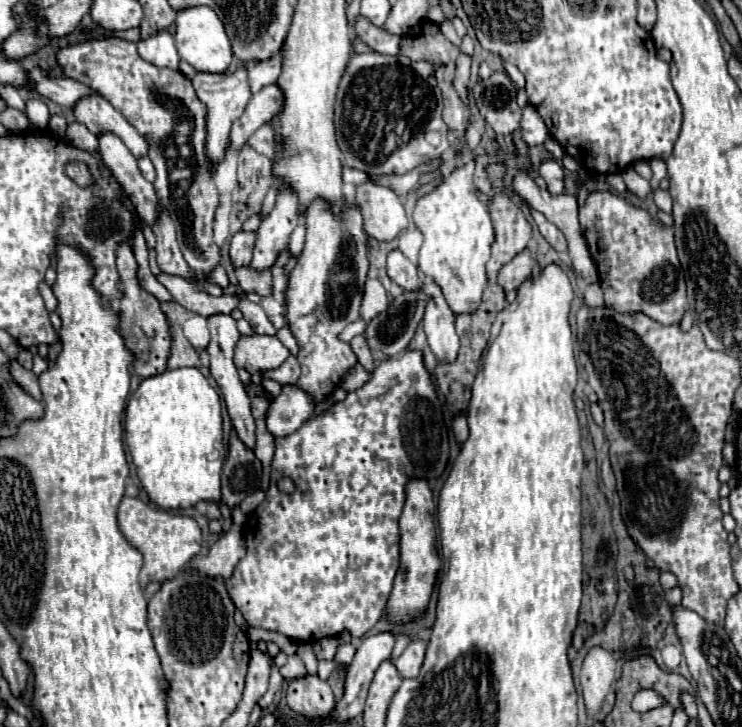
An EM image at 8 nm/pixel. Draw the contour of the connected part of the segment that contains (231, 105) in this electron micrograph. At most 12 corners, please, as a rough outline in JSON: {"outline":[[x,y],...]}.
{"outline":[[247,69],[197,73],[207,107],[207,161],[221,163],[251,99]]}

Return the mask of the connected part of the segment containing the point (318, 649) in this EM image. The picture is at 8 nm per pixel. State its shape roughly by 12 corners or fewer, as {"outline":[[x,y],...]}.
{"outline":[[325,637],[313,643],[317,659],[333,659],[337,639]]}

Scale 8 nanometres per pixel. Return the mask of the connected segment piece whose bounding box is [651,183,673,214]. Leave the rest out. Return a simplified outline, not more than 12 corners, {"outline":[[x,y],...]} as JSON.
{"outline":[[651,183],[653,200],[661,211],[671,214],[673,200],[668,191]]}

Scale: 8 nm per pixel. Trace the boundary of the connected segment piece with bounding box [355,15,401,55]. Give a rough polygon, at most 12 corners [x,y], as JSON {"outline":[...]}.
{"outline":[[363,15],[355,35],[381,55],[397,55],[399,39]]}

